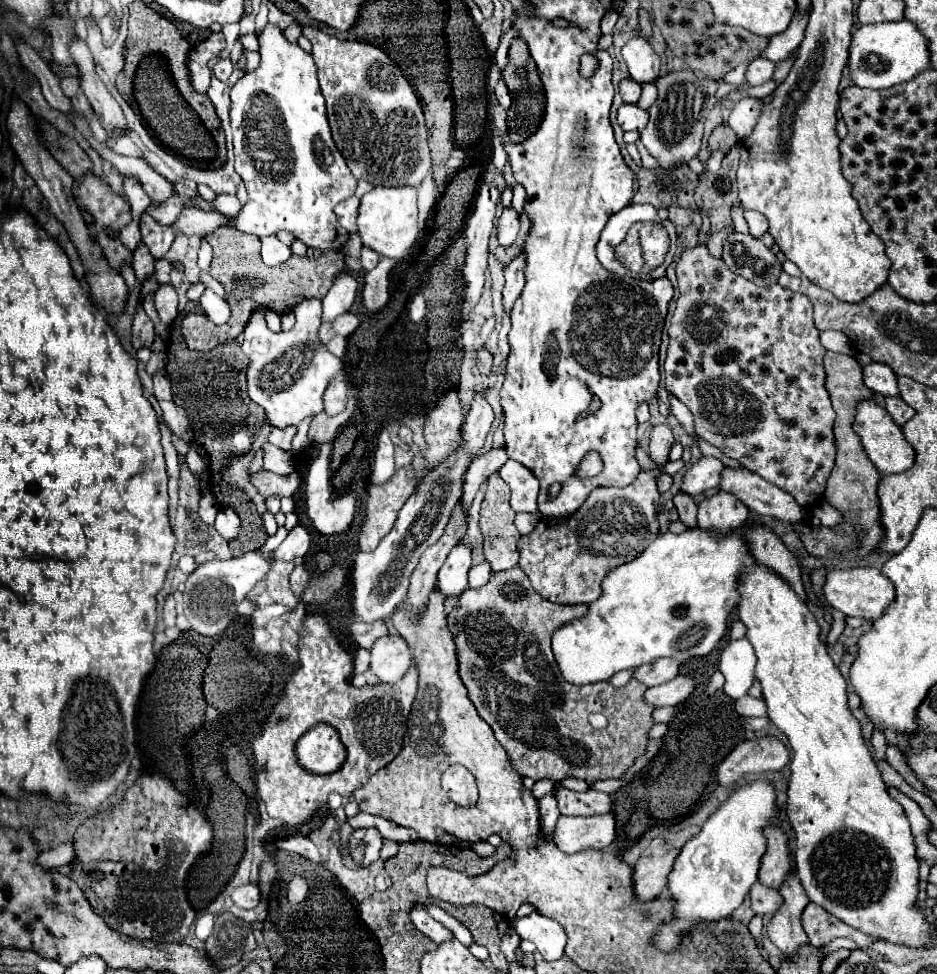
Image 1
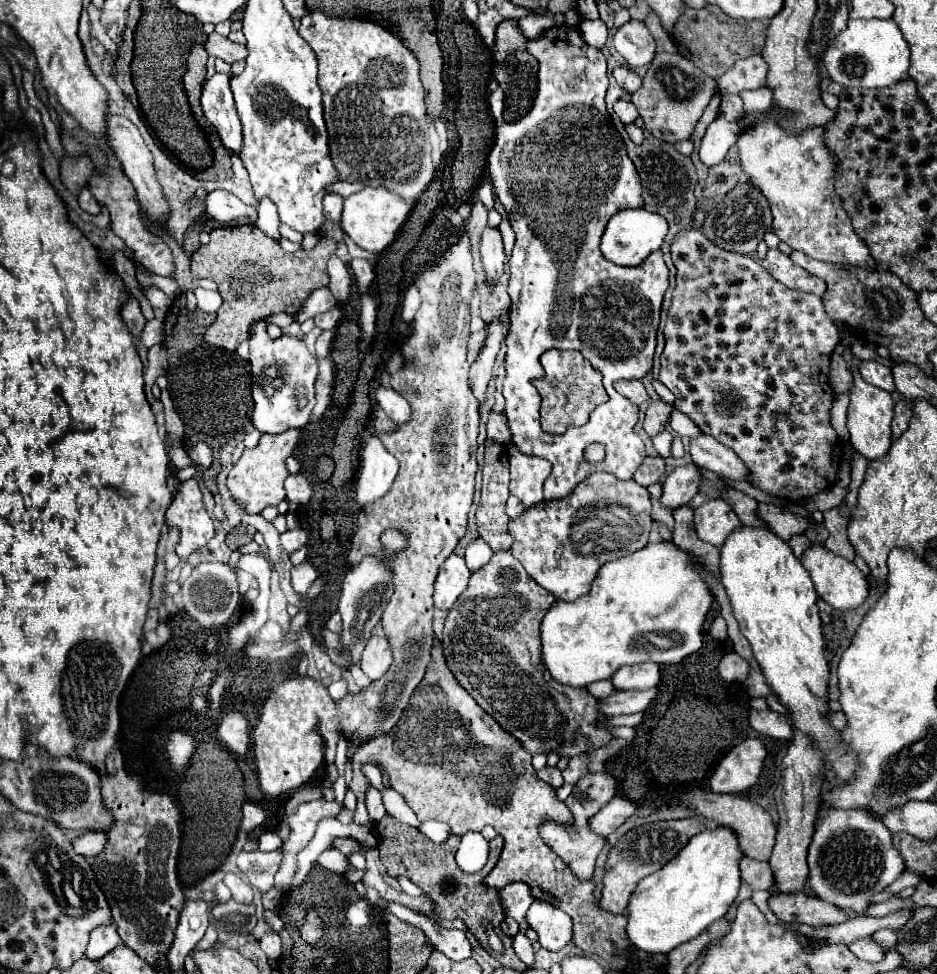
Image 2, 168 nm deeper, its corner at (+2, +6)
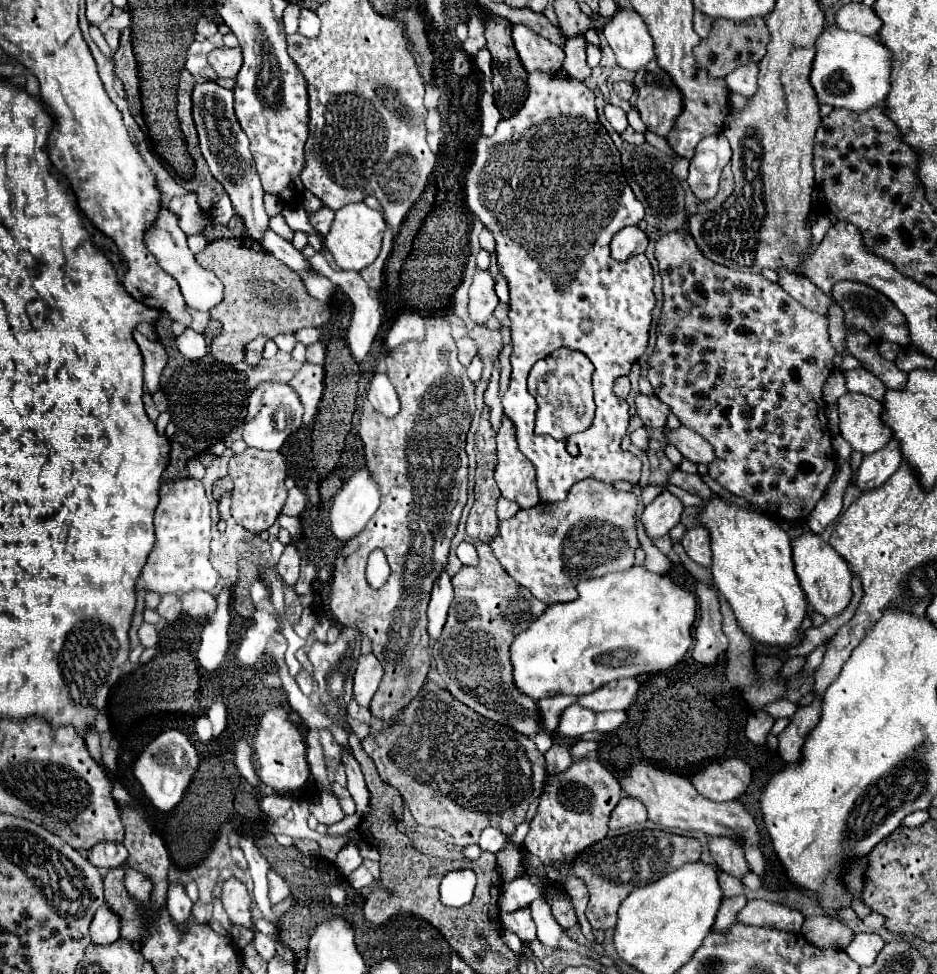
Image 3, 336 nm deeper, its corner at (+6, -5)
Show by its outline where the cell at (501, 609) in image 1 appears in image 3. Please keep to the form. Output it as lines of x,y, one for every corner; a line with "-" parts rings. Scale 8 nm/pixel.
488,544
478,546
478,556
478,566
462,566
462,570
452,578
456,598
450,606
446,626
434,642
432,654
448,692
456,700
488,720
534,738
540,732
546,732
542,730
542,714
538,702
520,692
512,678
510,646
514,638
530,626
530,622
540,618
546,604
536,600
530,590
506,574

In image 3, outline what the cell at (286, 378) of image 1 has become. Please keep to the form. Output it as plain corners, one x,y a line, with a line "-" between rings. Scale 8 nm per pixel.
262,382
248,398
248,416
244,424
244,442
258,450
280,450
286,438
302,426
302,402
296,390
286,382

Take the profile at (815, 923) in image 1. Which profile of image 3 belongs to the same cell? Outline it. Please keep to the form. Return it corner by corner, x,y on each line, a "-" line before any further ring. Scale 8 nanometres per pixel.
748,900
746,908
738,914
738,920
742,924
766,926
766,928
798,934
802,928
804,916
798,910
784,904
766,902
766,900

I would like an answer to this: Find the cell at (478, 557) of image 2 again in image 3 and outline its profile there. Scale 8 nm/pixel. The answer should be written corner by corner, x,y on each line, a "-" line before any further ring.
462,542
462,544
458,546
456,554
458,554
458,558
460,558
460,562
462,562
464,566
478,566
478,552
476,552
476,546
474,546
474,544

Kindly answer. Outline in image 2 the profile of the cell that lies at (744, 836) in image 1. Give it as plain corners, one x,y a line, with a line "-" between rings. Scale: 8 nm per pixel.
718,827
714,831
702,831
690,839
690,843
662,869
650,873
646,879
638,883
634,889
634,895
628,903
628,925
626,935
630,943
634,943
638,949
650,953
650,955
668,955
674,947
698,937
710,923
720,919
730,903
736,899
740,889
740,871
738,861
742,857
738,839
734,831

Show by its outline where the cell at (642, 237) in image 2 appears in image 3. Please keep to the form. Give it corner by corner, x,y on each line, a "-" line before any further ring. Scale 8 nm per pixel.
626,226
616,232
610,242
610,256
618,262
624,262
636,254
644,254
648,246
648,236
638,226

